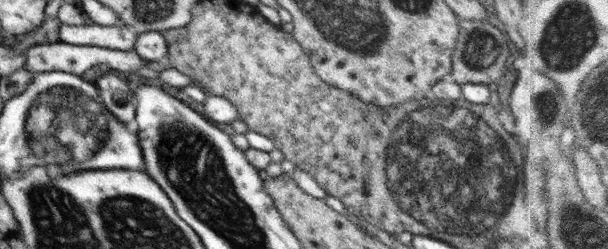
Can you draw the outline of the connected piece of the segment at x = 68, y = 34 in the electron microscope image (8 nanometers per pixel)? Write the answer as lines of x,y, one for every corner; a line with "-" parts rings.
92,22
79,26
63,24
59,27
61,42
75,46
98,46
111,50
134,50
138,33
125,26
101,26

